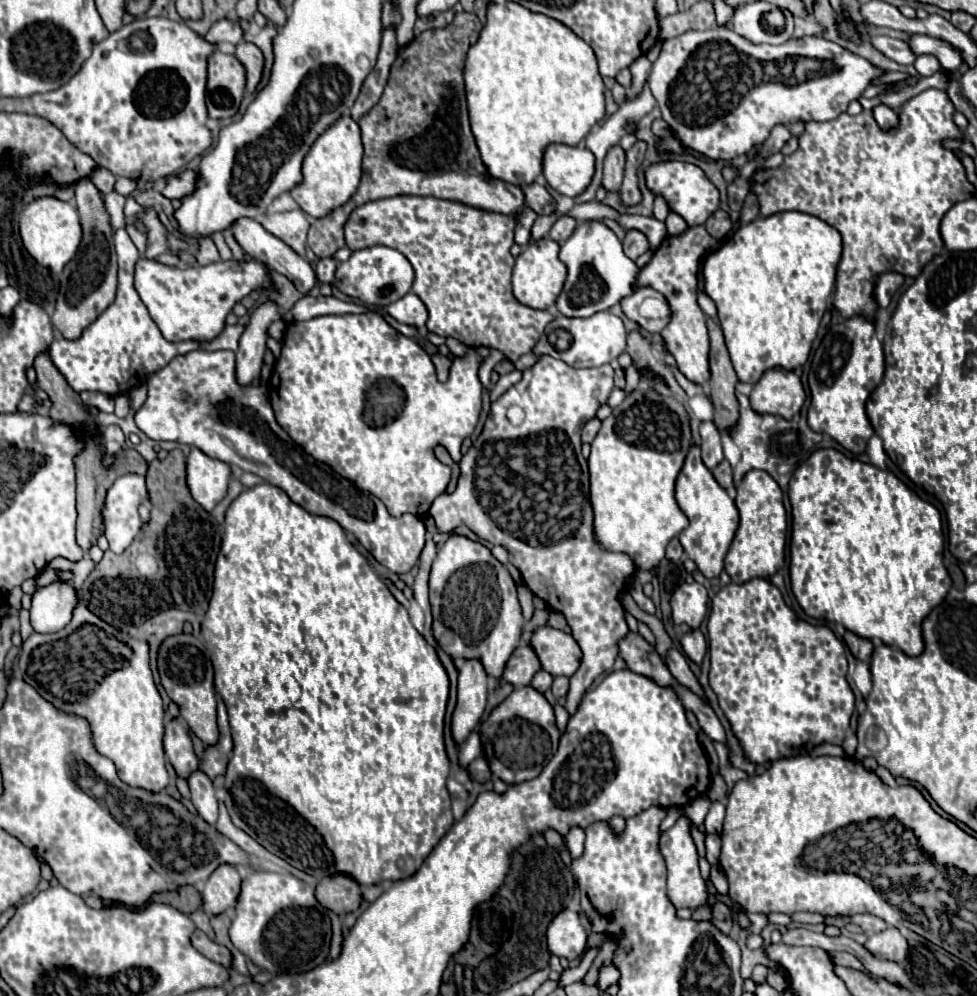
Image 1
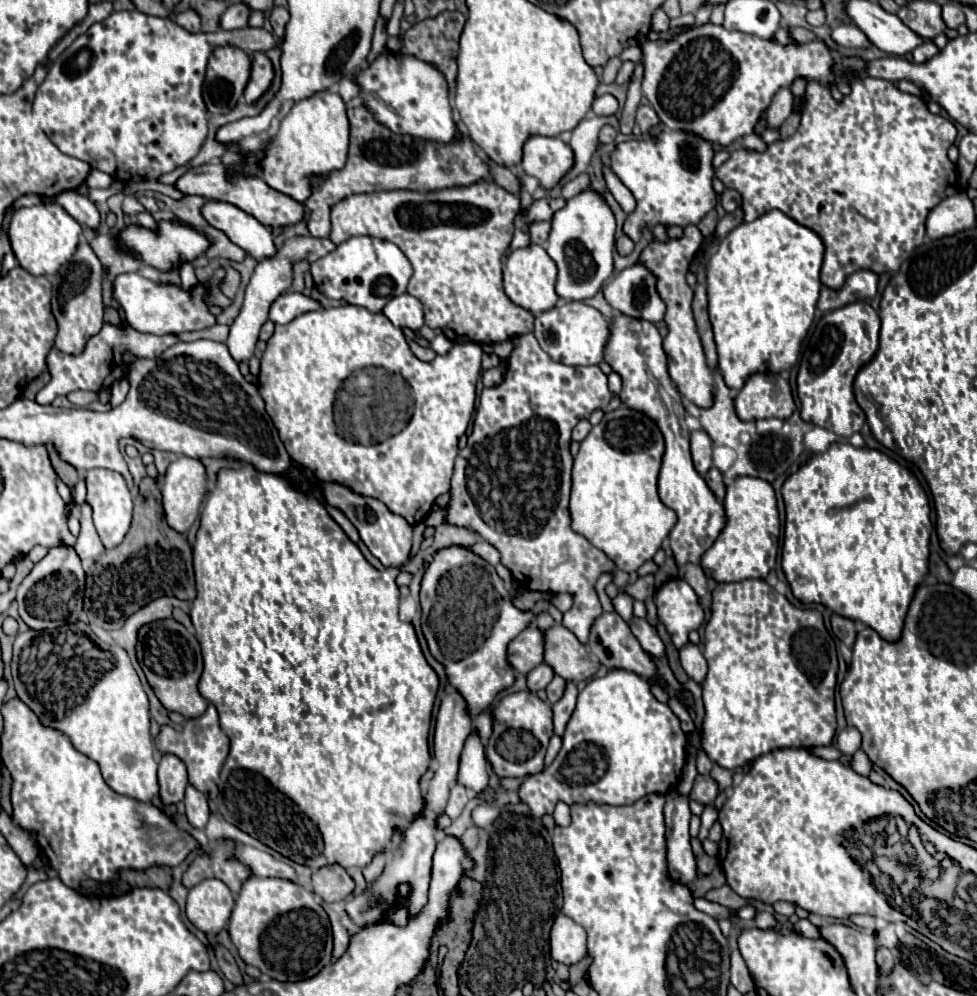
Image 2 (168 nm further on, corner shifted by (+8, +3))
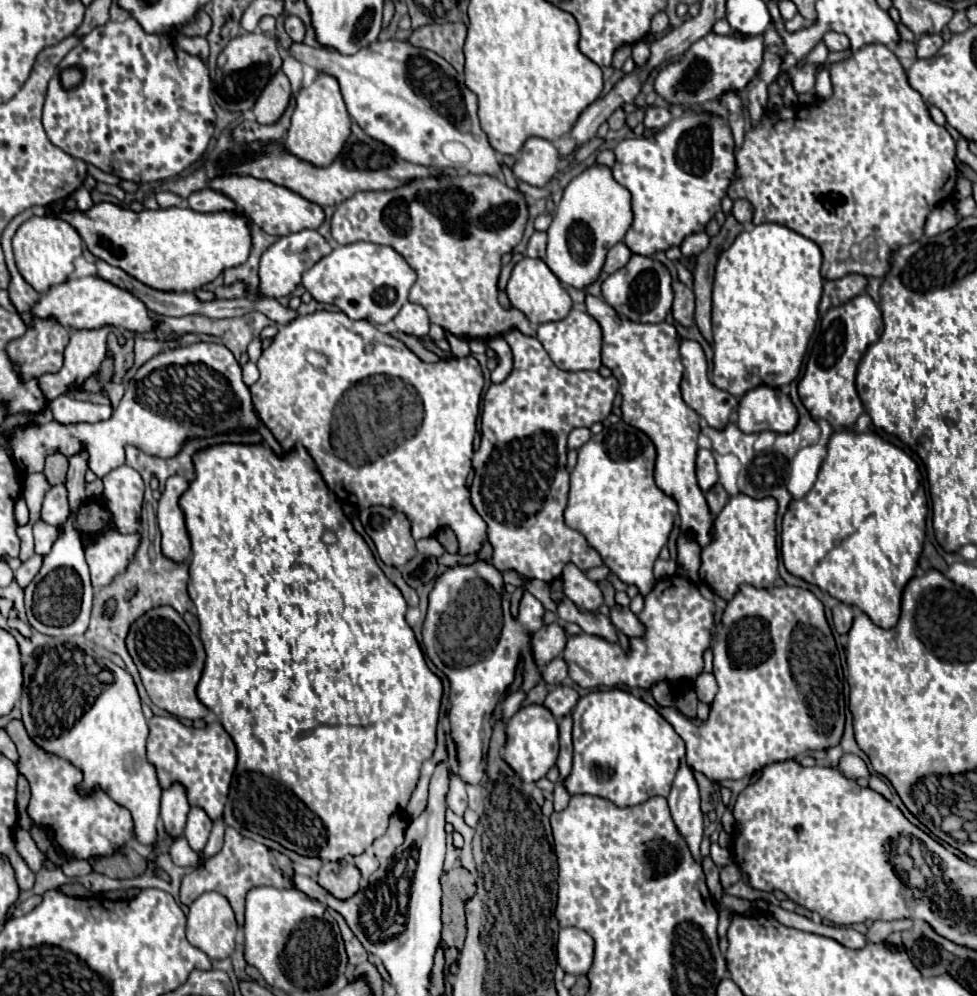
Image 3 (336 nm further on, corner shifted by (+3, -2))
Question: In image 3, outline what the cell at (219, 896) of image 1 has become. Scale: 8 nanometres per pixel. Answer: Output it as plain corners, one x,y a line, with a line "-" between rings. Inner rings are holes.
205,892
203,896
199,896
191,906
189,906
189,914
187,914
187,940
197,946
199,950
203,950
211,960
223,960
227,956
231,956
233,948
235,948
235,934
237,934
237,922
235,922
235,914
227,902
225,896
217,894
217,892

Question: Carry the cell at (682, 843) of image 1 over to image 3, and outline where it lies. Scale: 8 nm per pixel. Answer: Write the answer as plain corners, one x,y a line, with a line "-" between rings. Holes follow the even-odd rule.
685,762
677,770
677,778
671,786
667,802
671,808
673,822
679,828
681,836
687,840
693,858
701,860
701,854
699,854
699,844
703,838
701,798
699,798
699,788
693,778
693,772

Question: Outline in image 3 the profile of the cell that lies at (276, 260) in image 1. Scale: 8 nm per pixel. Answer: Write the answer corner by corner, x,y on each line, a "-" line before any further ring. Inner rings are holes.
203,188
197,192
191,192
187,198
187,204
191,210
197,212
213,212
213,210
237,210
235,202
227,198
223,192
213,188

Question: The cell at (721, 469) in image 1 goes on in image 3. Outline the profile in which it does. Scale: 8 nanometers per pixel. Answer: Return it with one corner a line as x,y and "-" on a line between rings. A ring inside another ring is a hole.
715,484
715,486
705,494
707,506
709,506
709,510
711,510
713,516
717,516
717,514
723,510
727,498
729,498
729,496
727,496
727,492
725,492
725,488
723,488
721,484

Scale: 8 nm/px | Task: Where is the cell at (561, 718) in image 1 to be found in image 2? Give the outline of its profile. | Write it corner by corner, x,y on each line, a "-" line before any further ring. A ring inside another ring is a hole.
554,734
550,739
550,743
548,745
547,752
545,755
545,760
544,760
545,766
548,766
552,763
556,755
559,753
561,747
562,747
562,739

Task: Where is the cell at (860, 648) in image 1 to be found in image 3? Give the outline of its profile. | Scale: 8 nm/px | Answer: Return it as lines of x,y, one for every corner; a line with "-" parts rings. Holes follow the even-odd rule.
837,602
837,606
833,608
833,624
835,624
835,630
839,634
847,634
851,624
853,624
853,608
845,602

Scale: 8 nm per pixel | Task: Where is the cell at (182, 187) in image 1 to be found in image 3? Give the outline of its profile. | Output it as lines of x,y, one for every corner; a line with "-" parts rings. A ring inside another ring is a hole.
213,178
211,180
211,188
223,192
225,196
229,196
237,208
241,210
249,210
249,218
253,218
253,222
257,226
261,226
267,234
275,234
275,236
285,236
291,234
293,230
305,230
305,228
319,228
325,220
325,212
319,204
313,204
305,198
301,198
299,194
291,192
285,186
277,186
273,182
265,182
265,180
257,180
257,178

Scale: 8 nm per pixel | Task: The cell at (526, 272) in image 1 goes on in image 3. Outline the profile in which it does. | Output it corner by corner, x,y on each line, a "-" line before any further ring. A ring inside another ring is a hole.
523,258
515,264
511,278
507,282
507,296
513,308
523,312
531,324
543,324
543,322
555,322
569,314
573,308
573,302
559,282
559,278
549,270
549,266
539,258

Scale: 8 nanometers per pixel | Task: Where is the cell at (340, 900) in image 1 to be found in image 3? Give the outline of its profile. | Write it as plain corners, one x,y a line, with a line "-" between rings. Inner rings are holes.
337,860
337,862
323,862
317,882
325,890
329,890
335,898
347,900
359,890
359,880
361,872
357,866
349,864
347,860

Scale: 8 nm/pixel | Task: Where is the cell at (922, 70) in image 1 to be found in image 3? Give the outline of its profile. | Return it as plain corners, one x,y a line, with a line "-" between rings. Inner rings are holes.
923,34
917,38
917,58
931,58
943,46
941,34

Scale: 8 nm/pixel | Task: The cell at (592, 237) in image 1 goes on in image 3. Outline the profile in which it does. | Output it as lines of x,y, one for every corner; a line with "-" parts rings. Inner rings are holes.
591,164
579,176
575,176
563,190
563,198
557,204
553,222
547,230
547,266
567,286
585,288
597,280
605,254
611,246
623,240
633,222
631,194
611,174
611,168
603,164

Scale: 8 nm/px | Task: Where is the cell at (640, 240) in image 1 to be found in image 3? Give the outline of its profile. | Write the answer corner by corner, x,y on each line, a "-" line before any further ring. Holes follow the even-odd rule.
619,242
619,244
615,244
615,246
607,252
603,270
605,270
607,274
611,274
611,272
619,270
621,266
625,266
625,262
627,262
629,258
631,258
631,250
629,250
623,242

